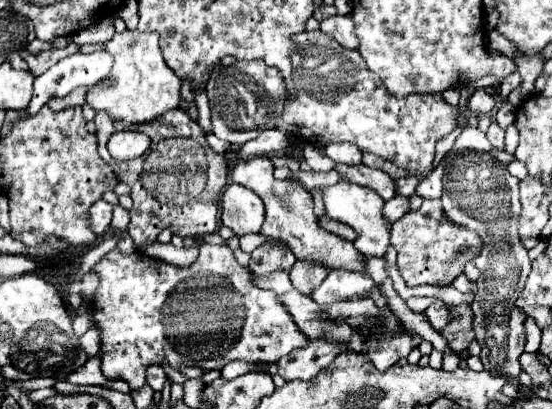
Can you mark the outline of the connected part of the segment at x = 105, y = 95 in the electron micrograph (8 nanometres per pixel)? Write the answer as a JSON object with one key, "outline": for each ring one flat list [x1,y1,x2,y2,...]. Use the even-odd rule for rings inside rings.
{"outline":[[139,31,115,33,113,39,105,43,103,51,113,57,113,69,105,79,89,87,89,107,95,111,105,109,111,119,119,119,123,123,147,123,165,111,179,107,181,79,165,65,159,49,159,35]]}

